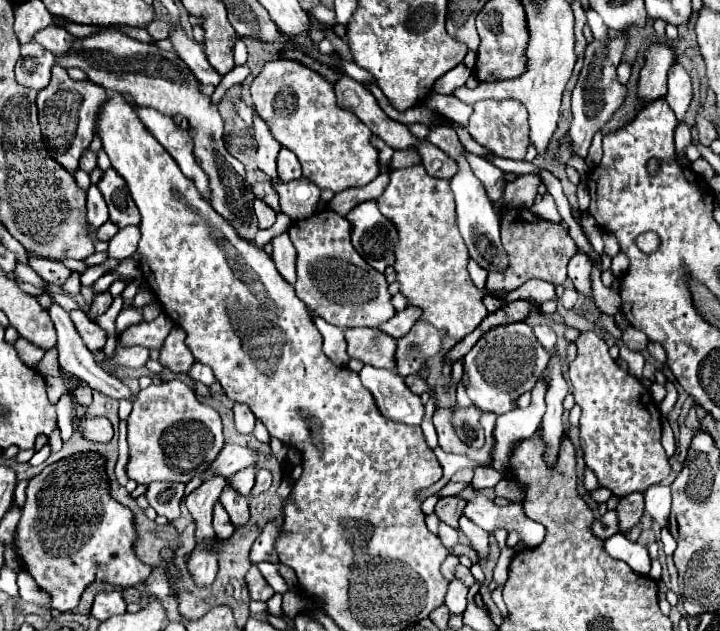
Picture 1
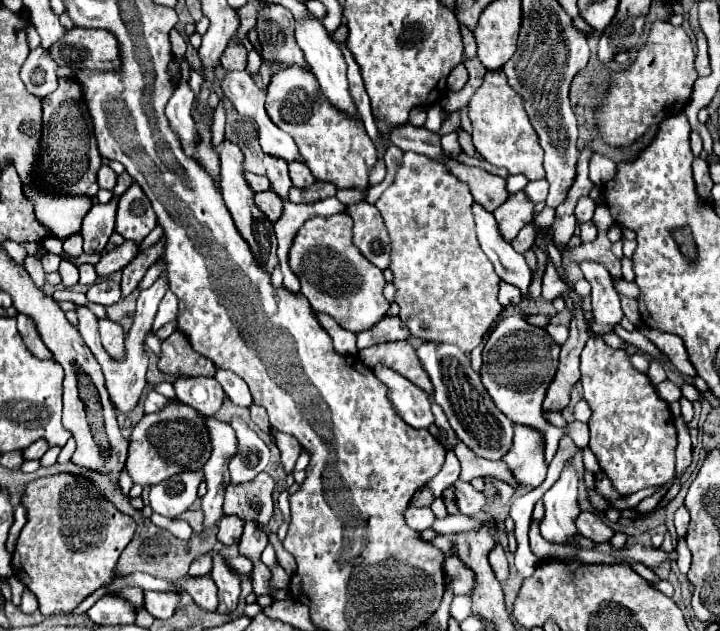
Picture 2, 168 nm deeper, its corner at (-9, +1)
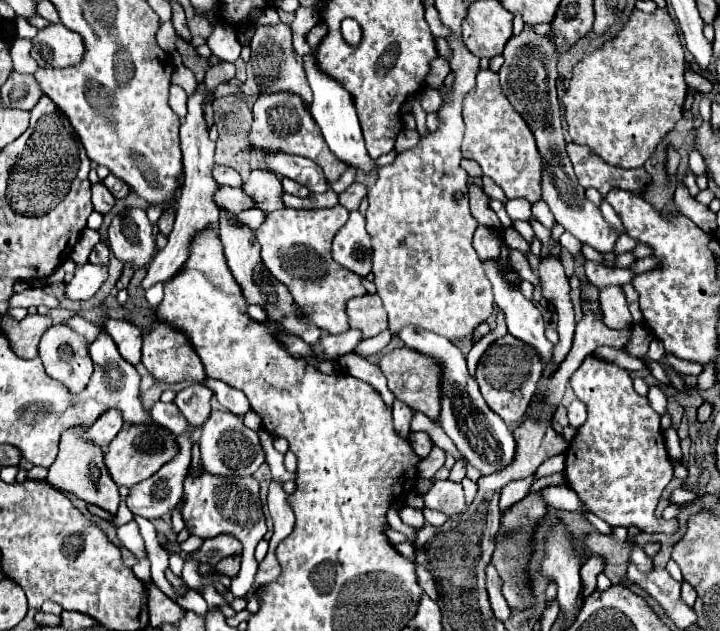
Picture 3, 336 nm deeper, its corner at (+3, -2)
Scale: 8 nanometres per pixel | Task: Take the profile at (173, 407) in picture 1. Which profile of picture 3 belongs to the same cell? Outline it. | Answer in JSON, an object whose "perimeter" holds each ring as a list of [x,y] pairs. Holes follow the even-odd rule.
{"perimeter":[[[124,425],[124,429],[114,437],[104,453],[104,463],[110,477],[120,487],[132,487],[156,473],[164,463],[168,463],[178,453],[176,437],[160,425]]]}

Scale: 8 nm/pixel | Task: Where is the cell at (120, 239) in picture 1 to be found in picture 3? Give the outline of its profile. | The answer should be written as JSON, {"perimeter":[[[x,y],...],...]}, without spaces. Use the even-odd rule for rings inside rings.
{"perimeter":[[[86,263],[84,267],[76,269],[72,281],[66,283],[66,289],[64,289],[66,299],[72,299],[72,301],[90,299],[106,281],[106,277],[108,277],[108,271],[104,267]]]}

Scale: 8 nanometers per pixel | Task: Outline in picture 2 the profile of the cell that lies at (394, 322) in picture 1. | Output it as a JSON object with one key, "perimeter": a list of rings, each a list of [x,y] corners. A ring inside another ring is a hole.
{"perimeter":[[[386,316],[380,320],[374,328],[364,330],[358,334],[358,350],[364,350],[368,346],[380,344],[380,342],[394,342],[394,340],[408,340],[412,334],[408,334],[408,328],[402,324],[400,316],[392,318]]]}

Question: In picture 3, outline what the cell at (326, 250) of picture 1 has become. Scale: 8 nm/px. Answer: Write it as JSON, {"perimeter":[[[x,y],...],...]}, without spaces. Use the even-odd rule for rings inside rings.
{"perimeter":[[[342,205],[332,209],[280,209],[266,215],[266,221],[256,229],[260,257],[264,267],[288,287],[296,305],[304,315],[328,333],[348,331],[346,301],[366,293],[362,277],[340,267],[330,255],[330,243],[338,229],[348,221],[348,211]]]}

